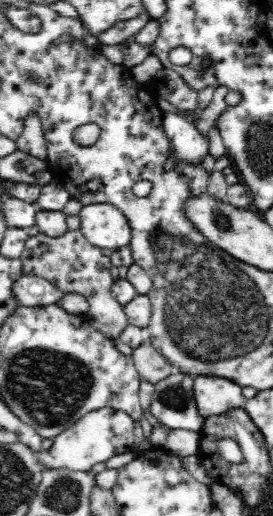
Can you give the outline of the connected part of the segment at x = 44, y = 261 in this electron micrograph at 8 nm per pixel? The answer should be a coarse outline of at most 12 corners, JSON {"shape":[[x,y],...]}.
{"shape":[[78,230],[24,244],[23,274],[83,294],[87,317],[118,338],[129,325],[110,293],[110,257]]}

